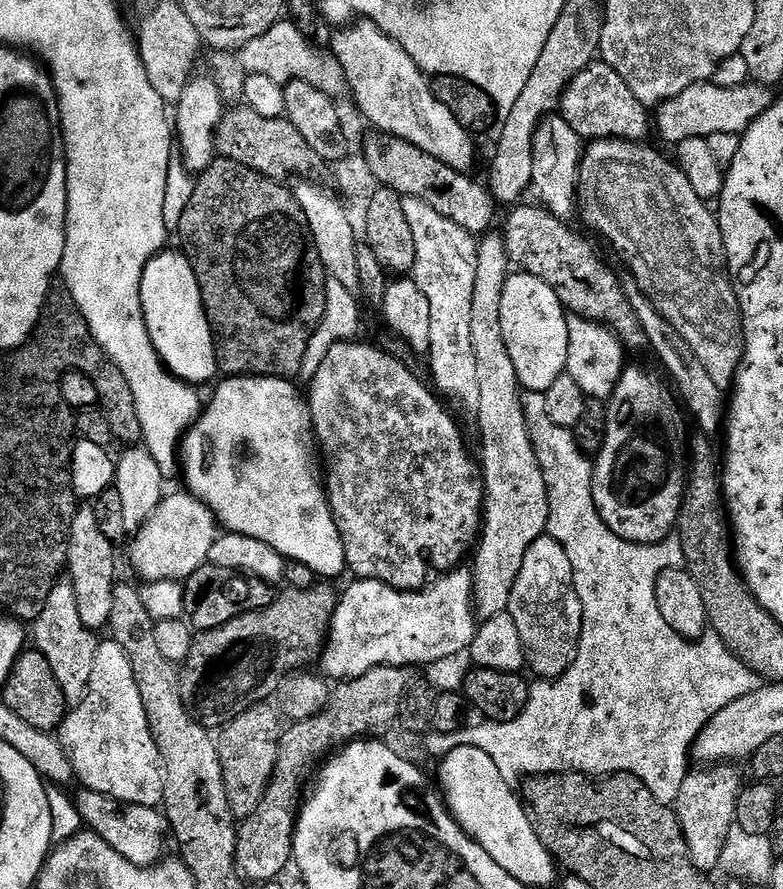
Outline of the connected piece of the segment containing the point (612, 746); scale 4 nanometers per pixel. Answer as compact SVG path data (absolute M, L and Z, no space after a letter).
M541 415L541 420L533 419L530 424L532 442L536 446L536 454L540 461L540 467L544 469L544 480L548 483L548 496L552 499L552 516L548 520L550 534L568 552L572 564L576 565L576 589L578 590L582 602L584 603L584 636L580 640L580 653L576 656L576 661L572 664L565 676L561 676L551 681L548 688L536 688L533 691L532 699L528 702L527 711L518 717L520 724L512 722L512 740L516 740L516 749L513 752L499 753L498 760L505 771L525 772L525 777L551 776L558 772L582 772L593 778L608 778L613 774L634 774L635 779L645 783L653 789L657 798L663 800L665 804L672 806L677 803L680 791L683 790L683 782L689 776L688 756L693 755L694 745L699 739L701 732L716 714L722 711L732 702L738 702L751 692L757 692L762 687L762 680L753 669L749 668L735 652L720 638L714 638L709 644L704 642L693 642L689 637L681 636L673 628L660 609L658 594L656 593L656 583L658 578L666 570L674 568L684 568L686 558L688 558L687 543L683 537L673 534L665 540L656 544L631 544L628 540L623 540L618 534L614 534L608 527L605 520L600 517L600 507L596 504L596 469L591 459L584 457L584 452L580 449L580 444L576 441L576 432L570 428L563 428L553 422L551 416Z

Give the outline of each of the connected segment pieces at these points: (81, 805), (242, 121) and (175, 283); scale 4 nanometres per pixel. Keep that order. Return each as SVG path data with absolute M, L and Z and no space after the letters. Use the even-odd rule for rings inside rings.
M89 788L82 789L76 802L81 818L96 835L102 836L103 840L112 848L118 850L130 863L140 867L155 867L164 857L166 840L170 836L170 825L167 817L157 808L143 807L140 804L122 804L119 800L110 799Z
M240 104L234 110L229 109L221 120L218 132L221 137L228 134L246 134L242 138L243 142L235 146L232 158L277 182L285 181L294 174L309 175L306 173L314 171L322 164L300 130L289 119L264 117L247 104Z
M164 250L153 257L145 268L143 282L143 301L145 324L153 340L158 355L173 376L188 386L201 386L207 380L212 380L222 368L218 359L218 341L212 331L212 321L208 309L204 306L204 294L196 277L196 267L183 251L169 252Z

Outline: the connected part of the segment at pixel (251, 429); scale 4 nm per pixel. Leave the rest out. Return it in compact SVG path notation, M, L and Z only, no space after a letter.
M232 376L212 396L210 403L203 411L198 423L191 429L190 435L183 441L184 446L184 476L188 479L187 491L203 500L228 532L237 532L250 538L258 538L272 548L279 550L285 560L305 564L312 572L320 576L340 576L348 568L348 545L344 541L344 534L332 510L330 493L326 487L325 477L322 475L322 460L318 455L318 437L312 423L312 409L309 401L300 397L300 392L295 388L293 381L278 376Z

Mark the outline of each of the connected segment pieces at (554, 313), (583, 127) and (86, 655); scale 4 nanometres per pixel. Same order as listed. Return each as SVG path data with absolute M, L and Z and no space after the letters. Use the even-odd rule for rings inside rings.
M529 274L511 275L505 284L501 314L506 342L521 385L532 392L547 393L568 371L571 334L569 313L555 288Z
M603 60L594 61L583 73L573 79L567 86L562 99L562 116L584 140L613 140L637 142L644 139L650 128L650 112L642 106L643 101L637 93L629 88L629 84L613 67Z
M60 590L52 602L54 604L51 604L51 610L46 613L49 630L47 637L40 639L36 646L51 662L67 699L70 702L82 702L88 696L89 683L93 680L100 640L96 638L98 636L93 631L85 630L81 609L74 606L68 590L66 592Z

